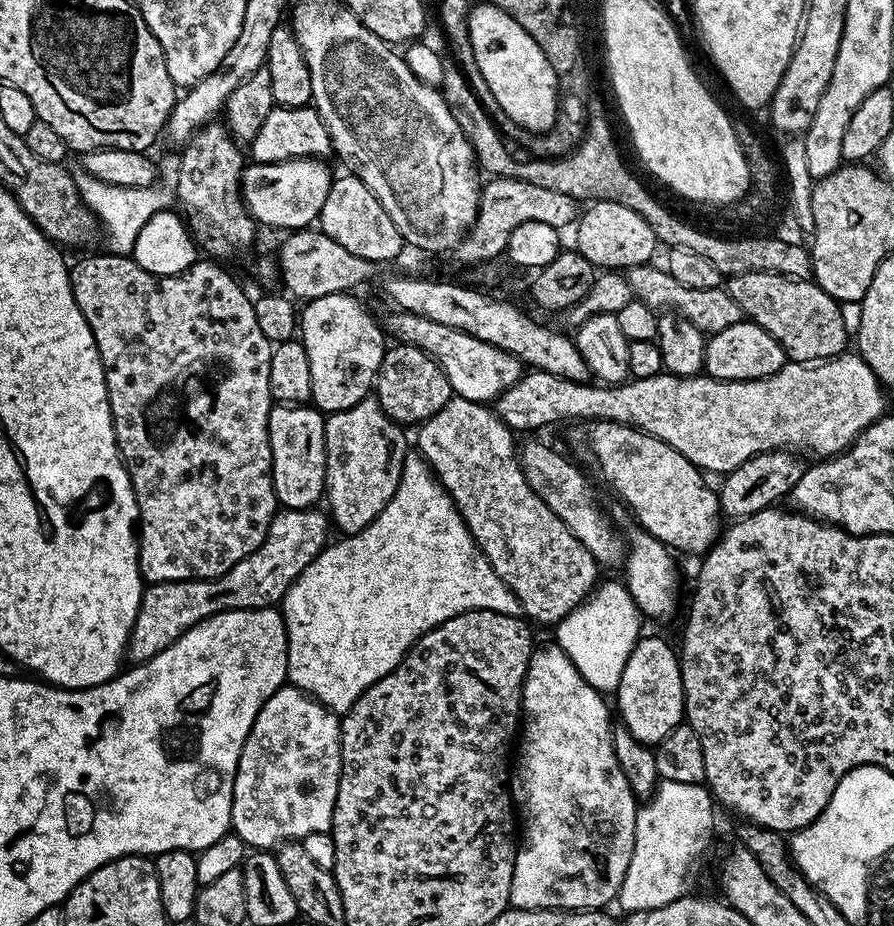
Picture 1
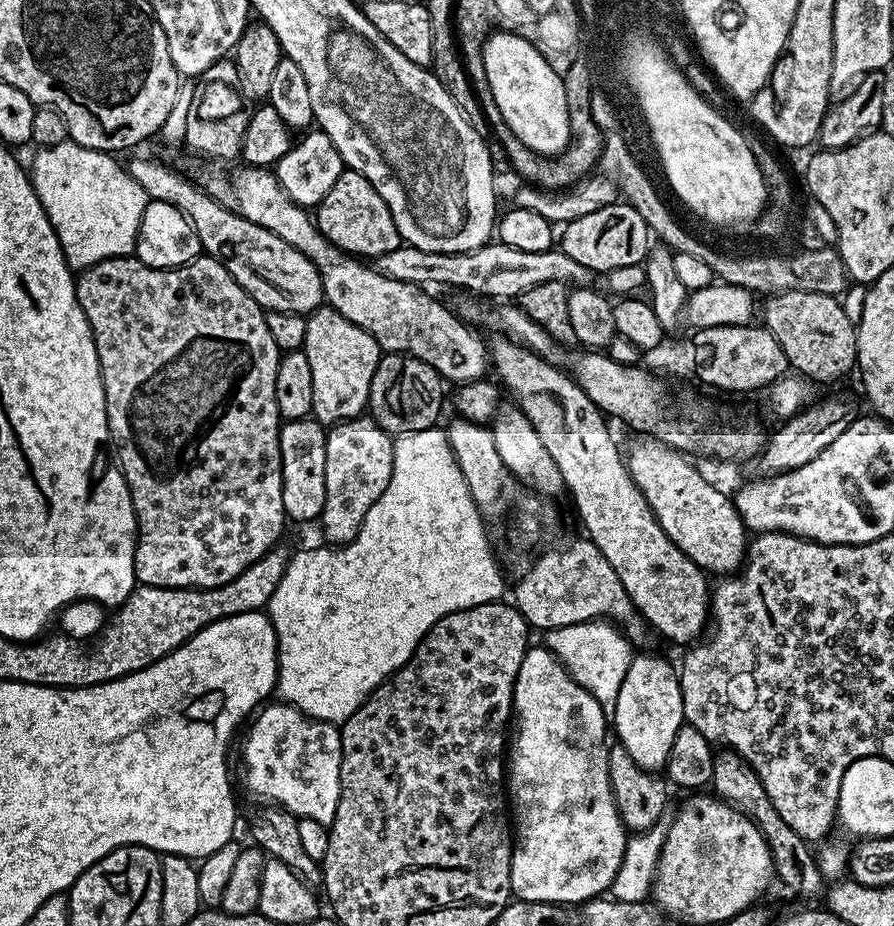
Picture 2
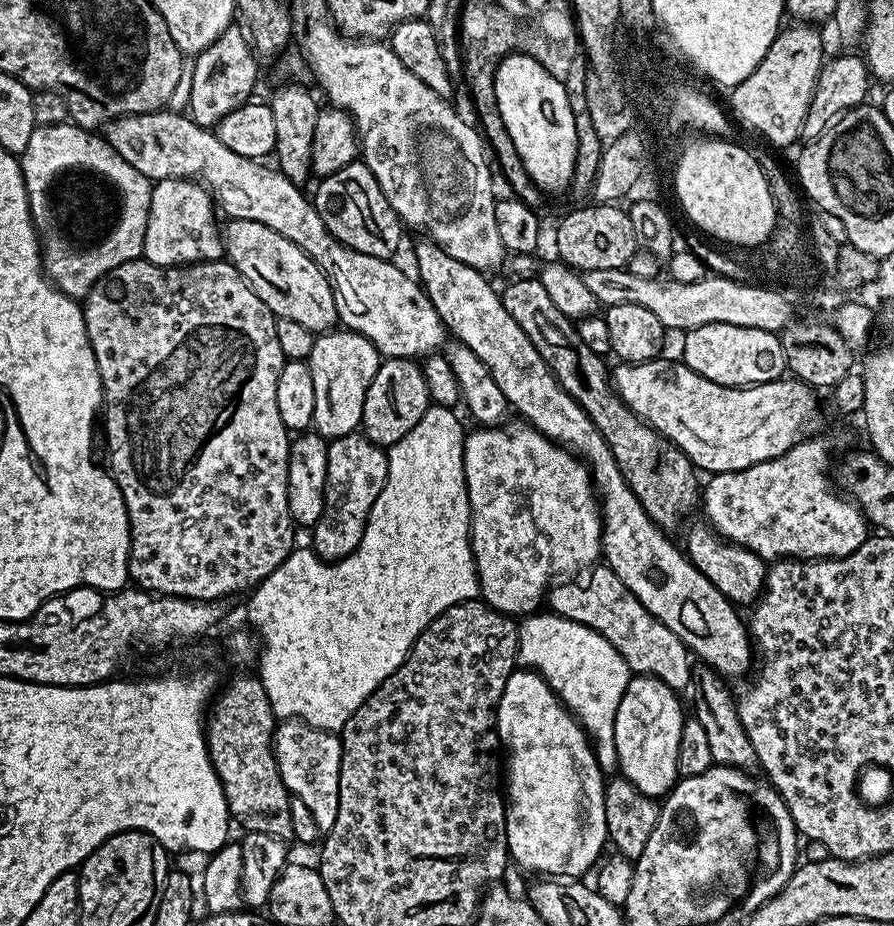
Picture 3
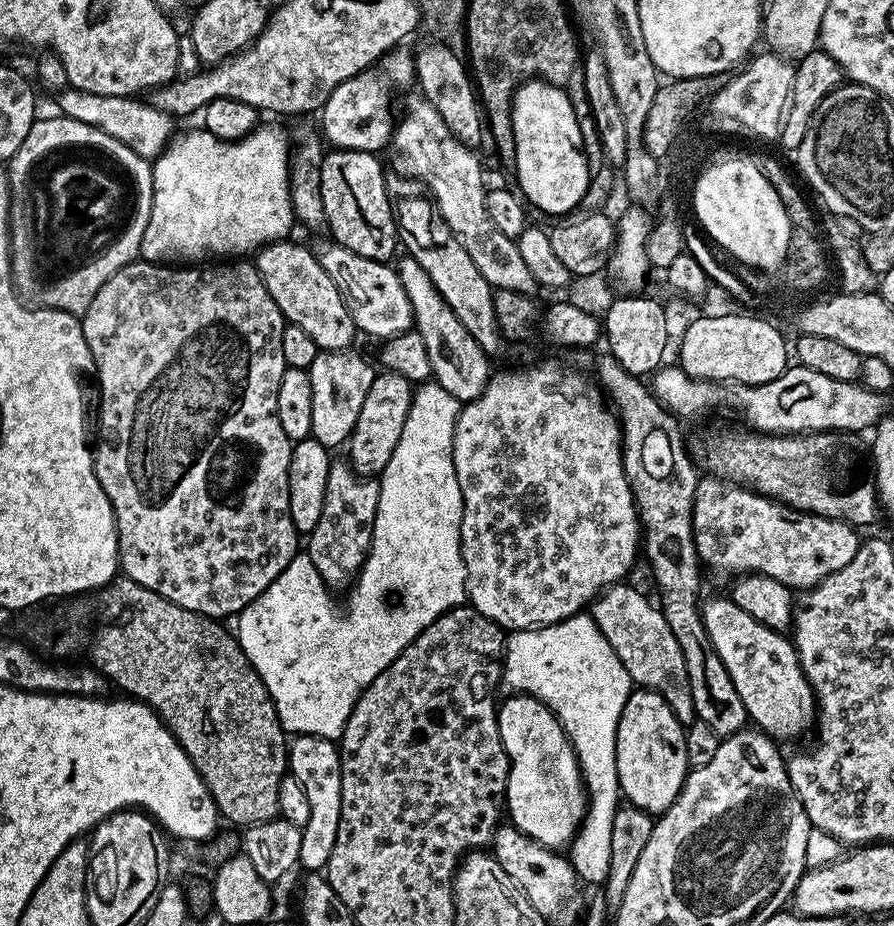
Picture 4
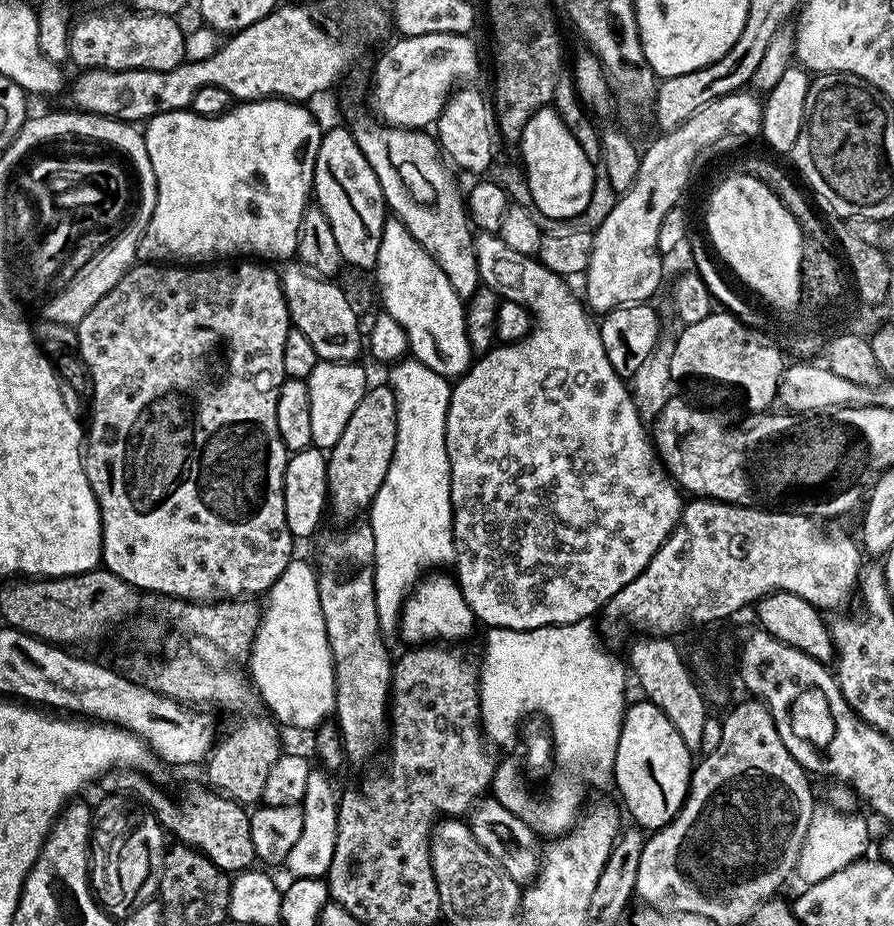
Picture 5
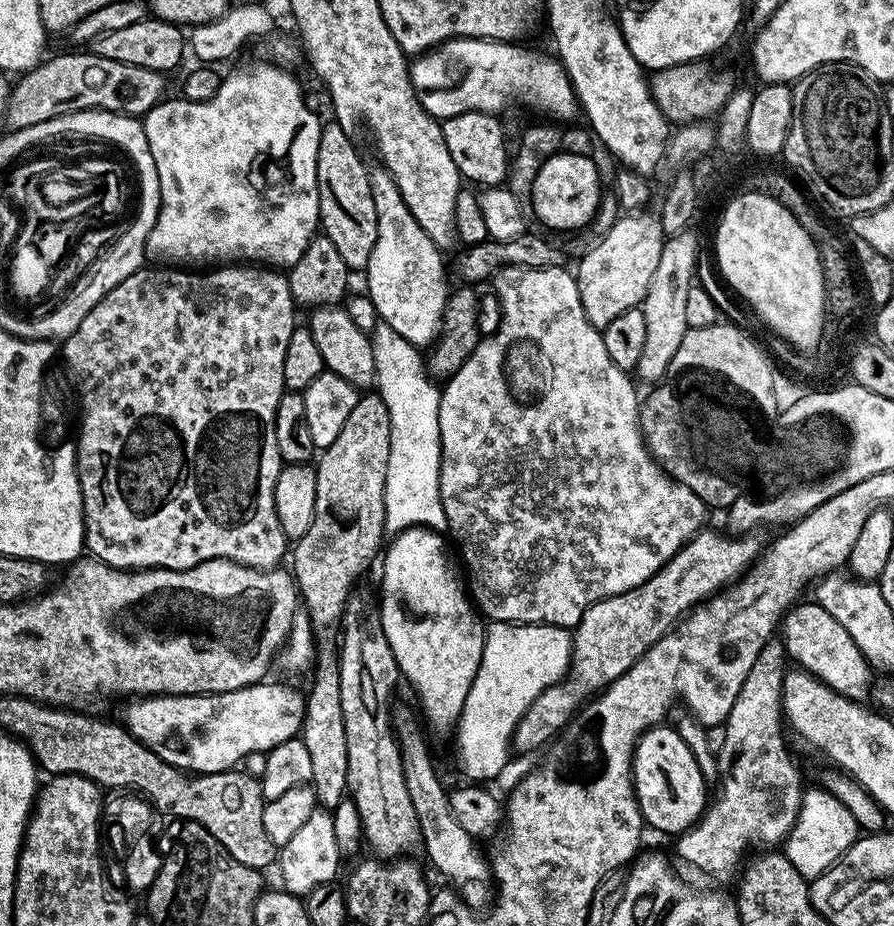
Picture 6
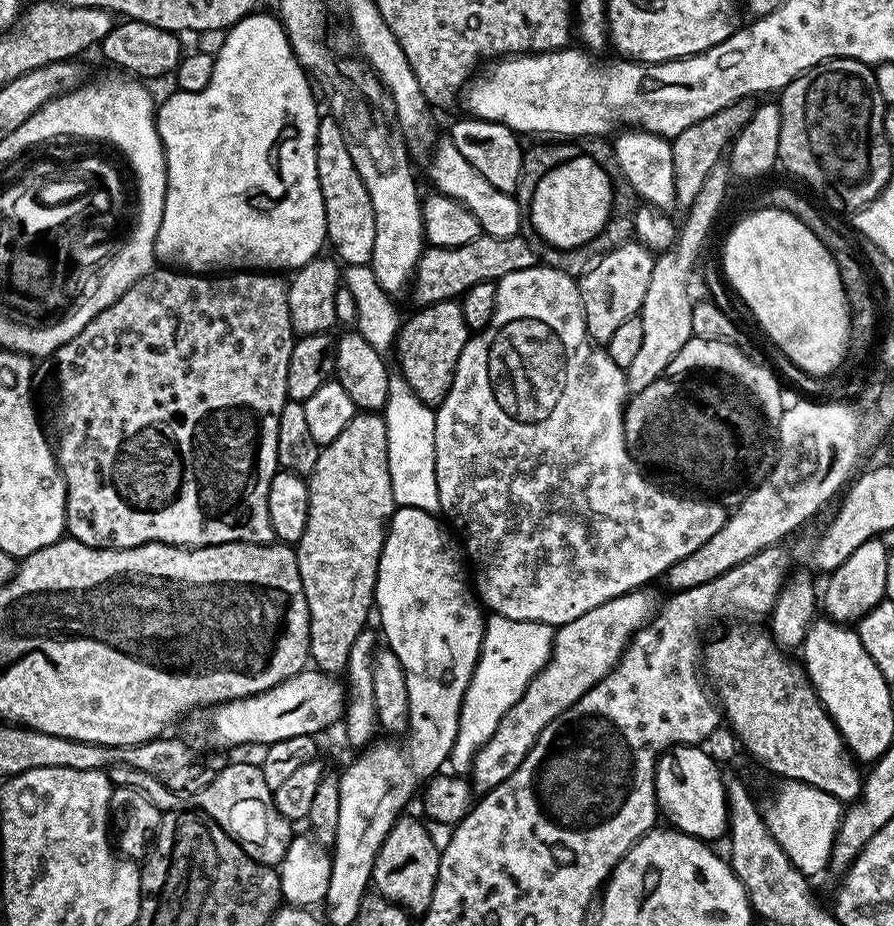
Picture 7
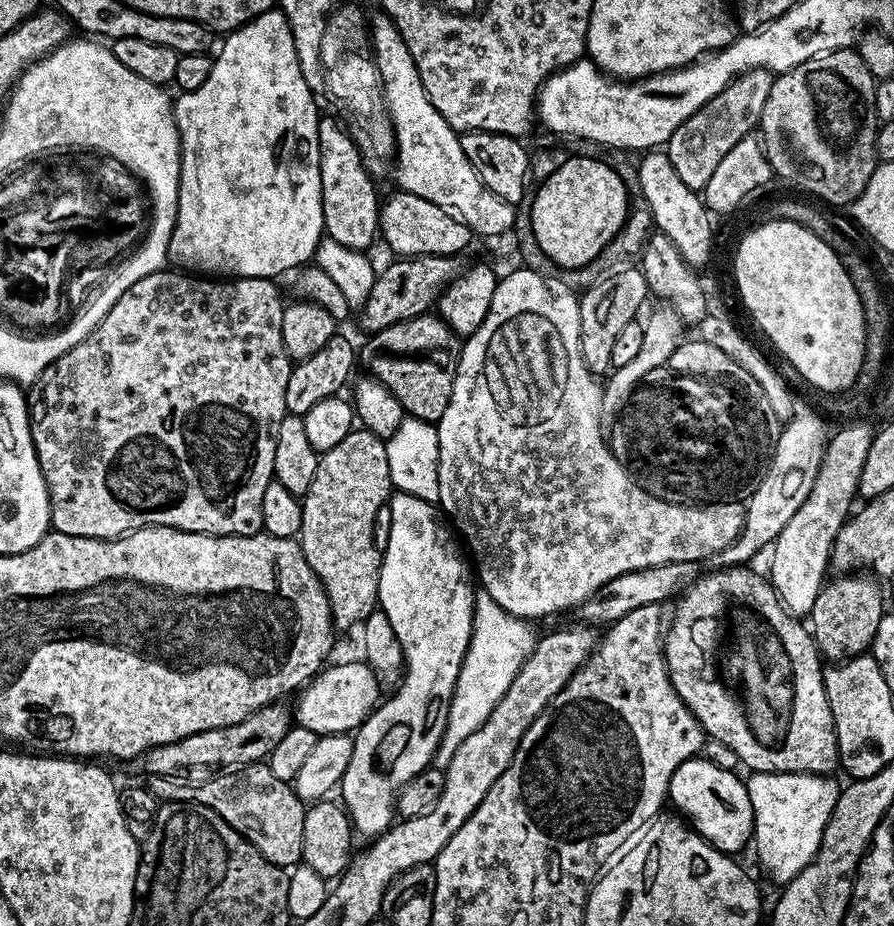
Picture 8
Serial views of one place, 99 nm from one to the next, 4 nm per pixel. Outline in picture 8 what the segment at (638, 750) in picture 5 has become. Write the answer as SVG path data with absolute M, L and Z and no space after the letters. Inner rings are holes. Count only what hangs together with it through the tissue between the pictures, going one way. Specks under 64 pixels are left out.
M693 758L682 762L674 770L668 787L668 800L677 808L675 811L681 817L686 818L694 831L707 840L713 848L725 854L737 854L744 847L749 847L753 839L753 828L755 826L754 810L751 808L750 794L747 783L739 780L737 773L730 769L720 769L714 762L705 758Z

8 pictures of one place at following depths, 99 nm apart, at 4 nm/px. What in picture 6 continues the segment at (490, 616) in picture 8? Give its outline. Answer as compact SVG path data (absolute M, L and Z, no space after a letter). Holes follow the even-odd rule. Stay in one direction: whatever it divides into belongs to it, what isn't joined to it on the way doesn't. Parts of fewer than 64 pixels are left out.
M492 622L487 625L484 634L484 649L482 650L482 662L478 666L478 674L474 678L474 682L470 686L470 694L466 694L466 702L462 706L462 714L460 722L454 729L454 737L456 736L456 752L460 755L460 766L465 774L469 776L472 782L488 782L484 780L492 780L504 767L508 764L508 752L512 748L512 735L518 726L518 722L522 718L522 714L526 714L526 710L538 698L538 694L545 692L552 684L559 684L565 676L572 662L572 632L567 628L560 628L557 624L502 624Z

